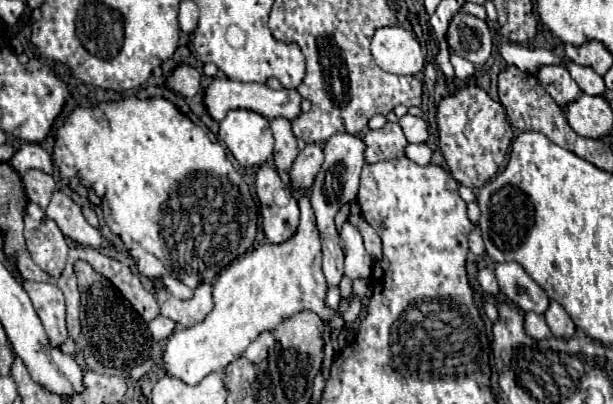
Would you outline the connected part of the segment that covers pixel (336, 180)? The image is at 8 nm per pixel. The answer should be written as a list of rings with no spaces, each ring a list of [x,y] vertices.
[[[338,133],[332,135],[326,145],[324,145],[324,163],[310,187],[310,203],[316,213],[316,225],[320,233],[320,243],[322,243],[322,253],[324,253],[324,275],[328,279],[328,285],[338,285],[344,273],[344,253],[338,245],[338,231],[336,231],[336,215],[342,205],[356,201],[358,193],[358,181],[360,181],[360,171],[364,167],[364,143],[358,135],[350,133]]]

